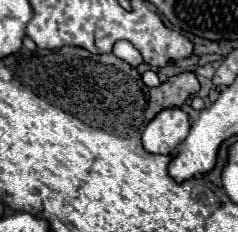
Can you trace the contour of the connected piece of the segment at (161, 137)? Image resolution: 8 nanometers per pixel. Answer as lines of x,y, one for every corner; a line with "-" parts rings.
178,107
162,109
146,125
142,133
142,143
144,143
144,149
150,153
168,155
186,139
188,131
190,131
190,121
182,109

